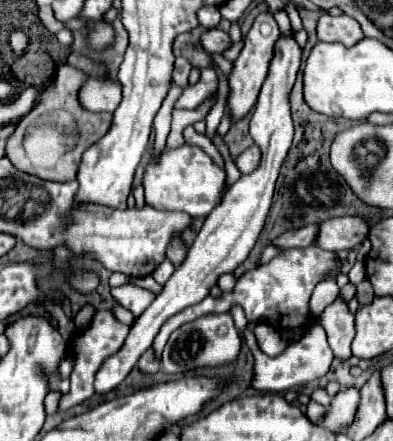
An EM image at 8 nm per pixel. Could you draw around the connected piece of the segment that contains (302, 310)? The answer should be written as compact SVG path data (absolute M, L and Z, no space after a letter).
M309 246L309 248L293 248L293 250L285 250L283 254L279 254L277 258L269 260L267 264L261 264L249 272L245 272L233 292L225 292L219 300L213 300L211 296L207 296L203 302L185 308L181 314L173 316L167 324L163 324L161 332L157 334L155 342L153 342L153 352L155 358L161 360L161 352L163 346L169 338L169 334L173 330L177 330L181 324L185 322L193 322L195 318L201 318L205 314L217 314L217 306L233 306L233 304L241 304L245 310L245 316L249 318L249 322L269 322L281 330L287 328L297 328L297 326L307 326L313 316L309 312L309 298L313 294L313 288L327 276L337 276L341 270L341 262L337 252L327 252L323 248L317 246Z

